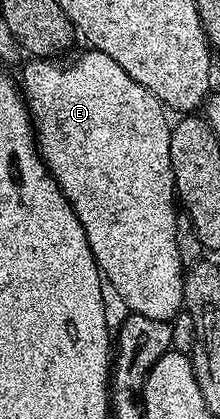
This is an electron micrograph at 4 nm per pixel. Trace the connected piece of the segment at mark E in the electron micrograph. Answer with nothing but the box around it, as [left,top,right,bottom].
[22,50,185,322]

